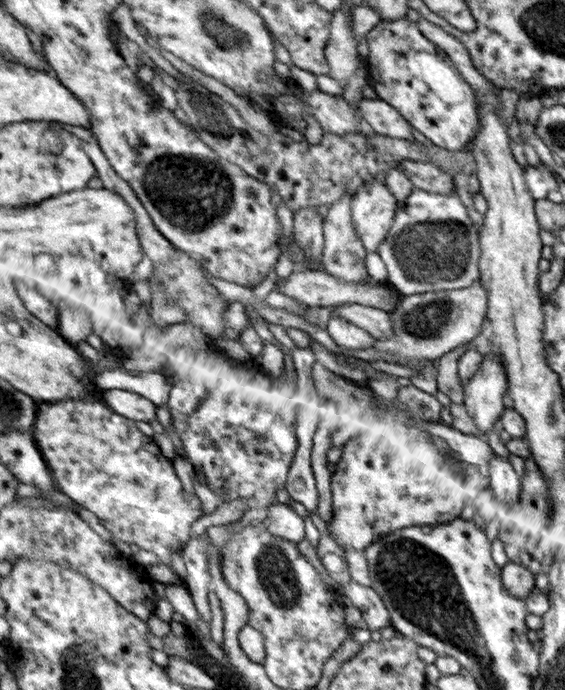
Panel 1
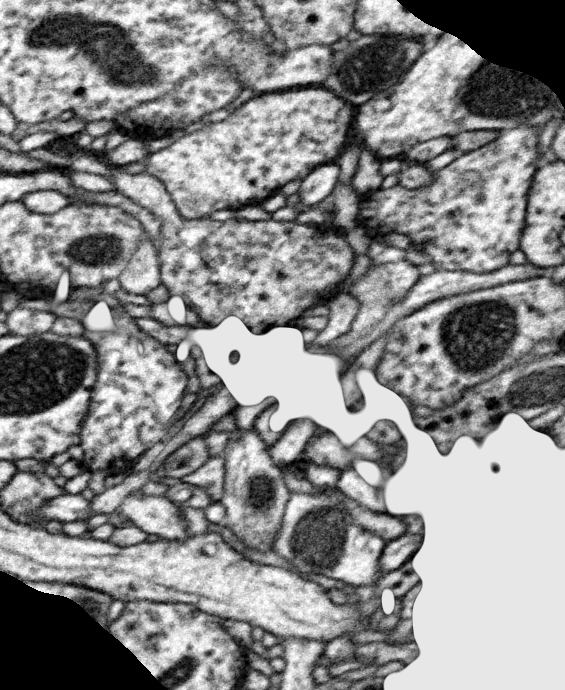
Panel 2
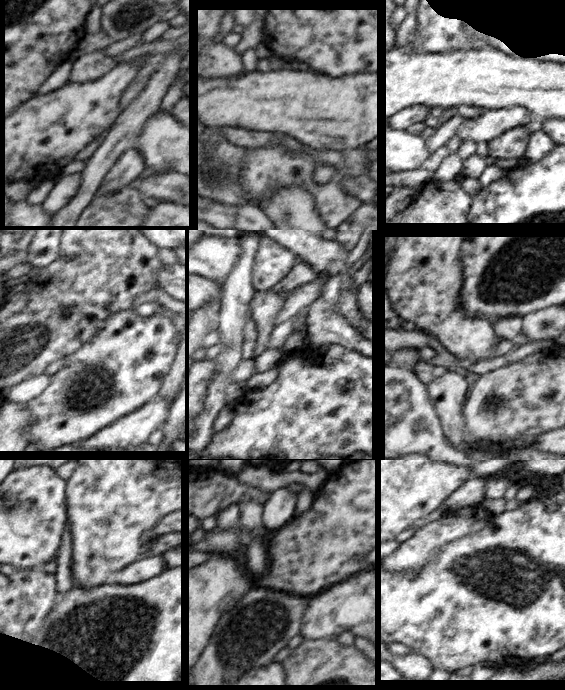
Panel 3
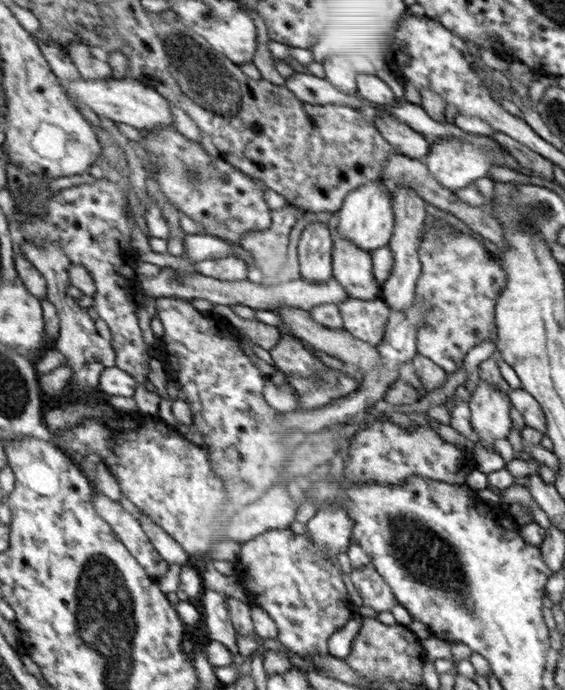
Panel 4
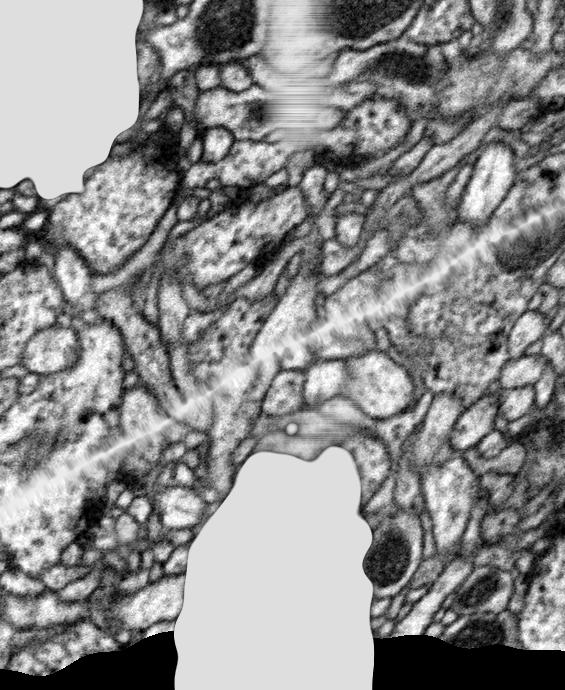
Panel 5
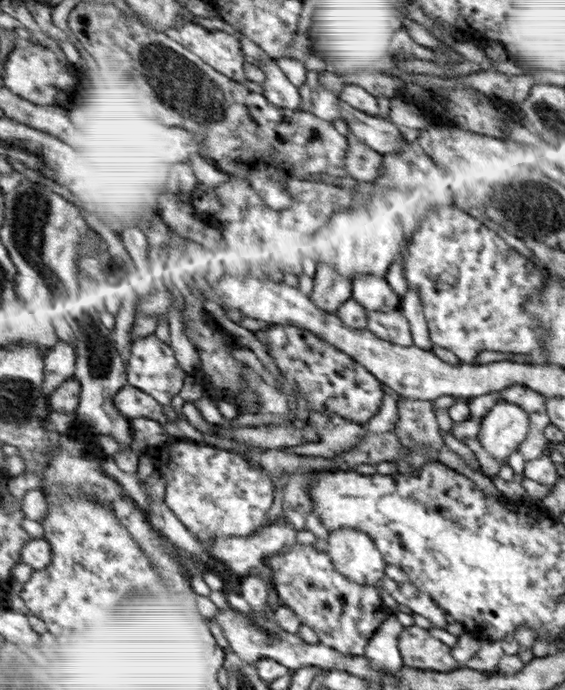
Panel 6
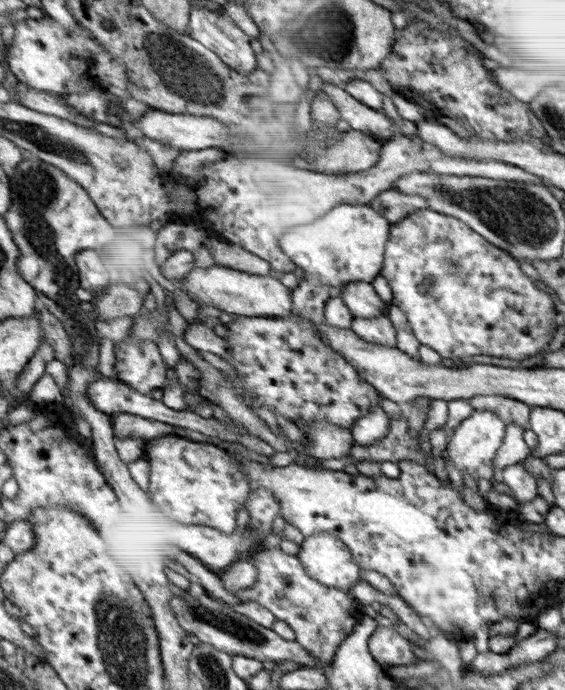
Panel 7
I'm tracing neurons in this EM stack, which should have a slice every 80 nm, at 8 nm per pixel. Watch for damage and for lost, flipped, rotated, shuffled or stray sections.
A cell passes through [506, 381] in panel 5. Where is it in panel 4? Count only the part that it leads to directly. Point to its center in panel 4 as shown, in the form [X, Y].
[339, 71]

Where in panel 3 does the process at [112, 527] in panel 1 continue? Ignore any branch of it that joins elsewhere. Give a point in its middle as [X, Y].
[360, 505]

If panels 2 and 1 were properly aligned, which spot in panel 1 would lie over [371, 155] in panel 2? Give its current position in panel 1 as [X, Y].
[78, 366]

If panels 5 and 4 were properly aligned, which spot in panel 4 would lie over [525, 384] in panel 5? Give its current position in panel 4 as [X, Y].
[354, 82]

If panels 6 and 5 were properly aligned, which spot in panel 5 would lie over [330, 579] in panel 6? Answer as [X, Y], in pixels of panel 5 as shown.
[22, 322]

